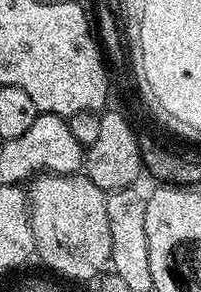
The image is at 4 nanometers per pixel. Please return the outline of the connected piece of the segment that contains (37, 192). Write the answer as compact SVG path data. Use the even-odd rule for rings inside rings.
M50 173L36 174L35 178L29 183L29 206L31 214L35 217L35 235L38 236L39 249L47 262L53 267L57 267L60 271L65 271L71 275L93 275L106 262L108 246L111 243L111 234L109 233L109 213L107 212L108 196L97 185L93 185L93 181L87 179L86 174L76 173L74 175L52 175Z

